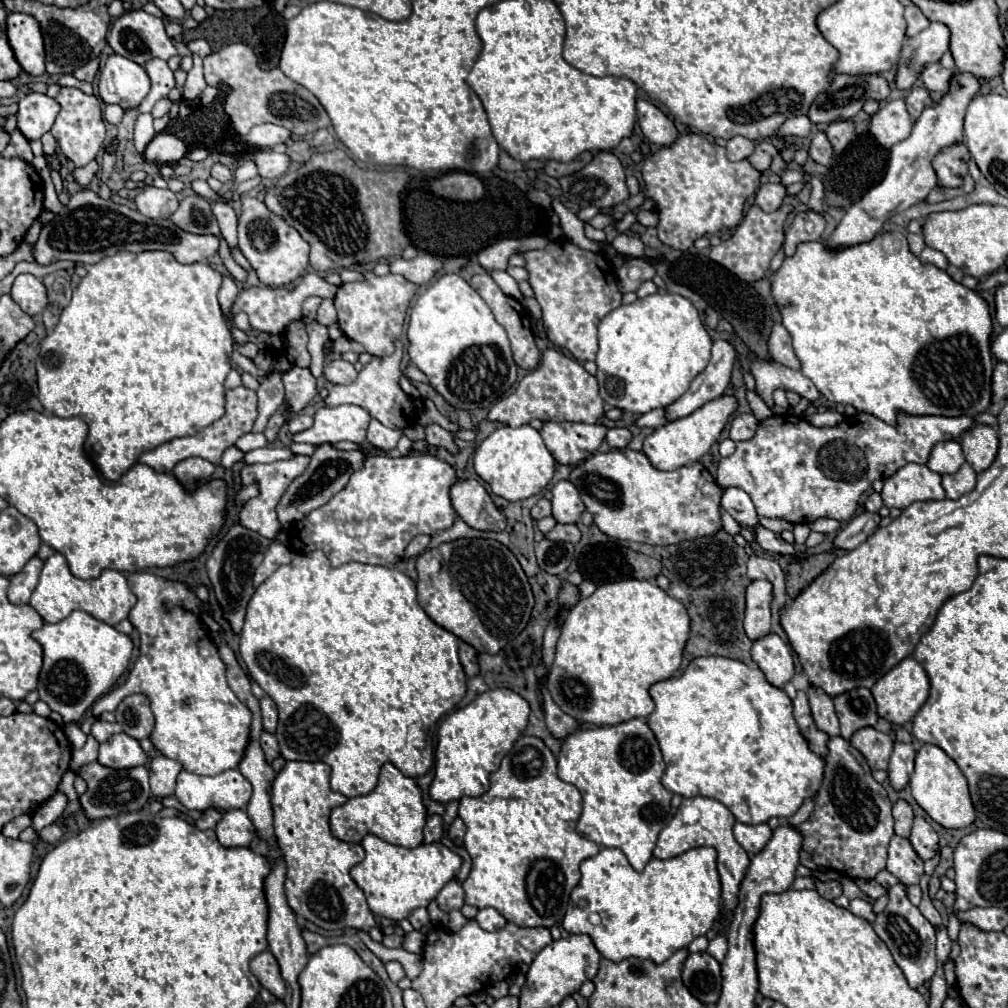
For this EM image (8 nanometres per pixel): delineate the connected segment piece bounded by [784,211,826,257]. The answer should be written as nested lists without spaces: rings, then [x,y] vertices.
[[[808,211],[808,213],[798,213],[792,221],[792,225],[786,231],[786,241],[784,241],[784,257],[792,257],[796,253],[796,247],[806,241],[818,241],[822,231],[826,227],[826,221],[820,213]]]

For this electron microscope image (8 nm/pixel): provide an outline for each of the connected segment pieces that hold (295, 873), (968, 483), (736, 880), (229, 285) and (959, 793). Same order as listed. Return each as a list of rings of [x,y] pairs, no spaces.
[[[288,761],[284,769],[278,773],[272,785],[272,809],[274,809],[274,835],[278,841],[278,847],[284,855],[286,861],[286,897],[288,905],[296,915],[302,915],[310,923],[322,927],[322,929],[332,929],[332,931],[348,931],[348,929],[358,929],[368,933],[376,921],[374,913],[370,911],[366,897],[362,889],[352,881],[350,869],[364,859],[364,849],[362,845],[356,843],[346,843],[340,841],[332,835],[330,831],[330,811],[334,807],[344,805],[348,799],[340,793],[334,793],[330,789],[330,767],[326,763],[308,763],[308,761]]]
[[[964,463],[956,473],[942,475],[942,487],[948,499],[958,499],[976,487],[976,471]]]
[[[692,797],[692,799],[684,799],[676,813],[676,817],[664,827],[664,831],[658,835],[658,843],[654,847],[654,857],[656,859],[670,859],[676,857],[692,847],[700,847],[700,845],[710,845],[718,851],[718,873],[720,873],[720,881],[722,881],[722,899],[724,899],[724,907],[732,913],[734,907],[738,905],[738,889],[742,883],[742,877],[748,869],[748,853],[736,843],[734,835],[732,835],[732,825],[734,825],[734,815],[728,811],[726,805],[722,805],[716,799],[710,797]]]
[[[224,277],[222,289],[220,289],[220,293],[218,293],[218,301],[220,301],[220,307],[222,307],[222,311],[228,315],[230,321],[234,319],[234,315],[230,313],[230,309],[232,309],[232,303],[236,301],[236,295],[238,295],[238,287],[236,287],[234,279],[232,279],[232,277]]]
[[[922,745],[916,755],[916,769],[910,777],[910,789],[916,803],[942,827],[948,829],[962,829],[974,823],[976,813],[970,801],[968,783],[958,765],[936,745]]]

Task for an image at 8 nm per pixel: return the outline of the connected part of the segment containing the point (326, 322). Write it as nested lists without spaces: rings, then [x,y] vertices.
[[[324,299],[322,305],[318,307],[318,315],[316,315],[316,321],[324,327],[330,327],[336,323],[336,309],[332,305],[332,299]]]

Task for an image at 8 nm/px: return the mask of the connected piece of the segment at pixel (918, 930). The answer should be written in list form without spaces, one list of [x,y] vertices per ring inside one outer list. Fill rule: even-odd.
[[[898,883],[898,885],[890,887],[888,897],[890,897],[890,901],[888,901],[886,909],[874,921],[874,931],[888,945],[888,949],[892,951],[894,961],[900,965],[900,969],[904,971],[904,975],[908,979],[908,985],[916,989],[924,981],[932,979],[932,975],[936,971],[936,955],[934,955],[936,937],[934,937],[934,929],[932,929],[930,921],[918,911],[918,907],[914,907],[910,903],[904,883]]]

